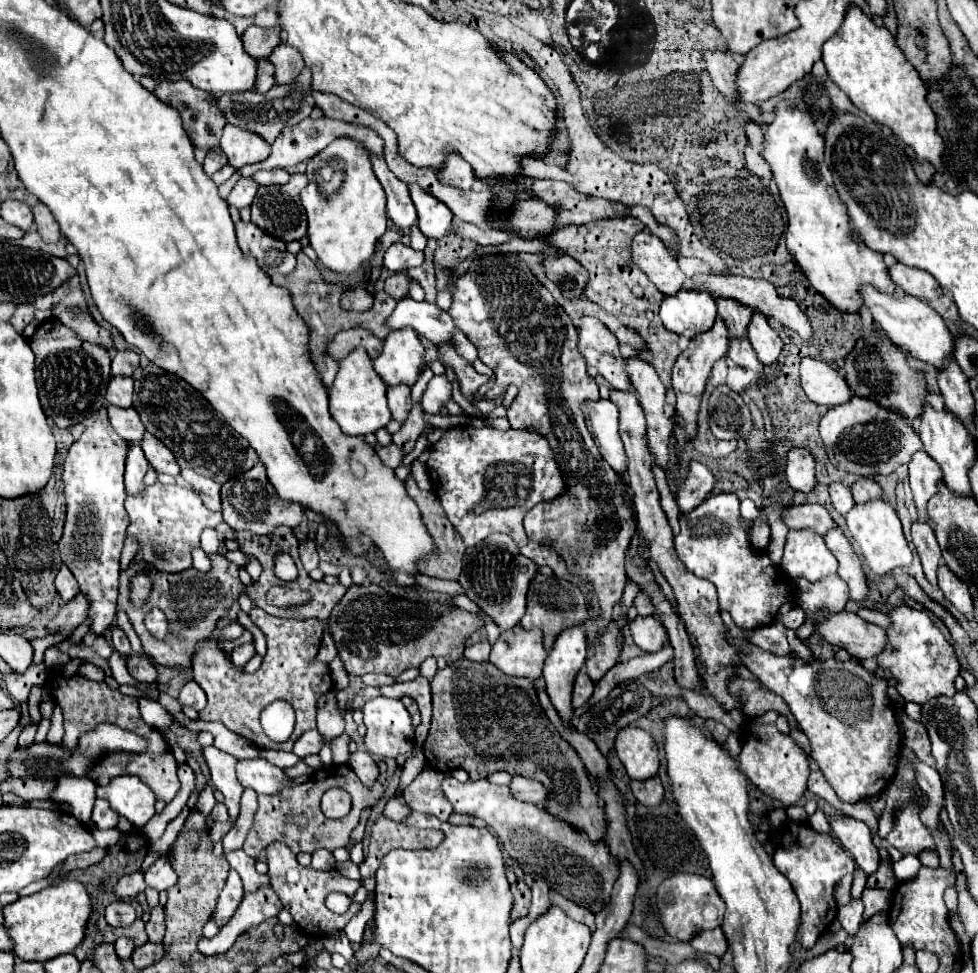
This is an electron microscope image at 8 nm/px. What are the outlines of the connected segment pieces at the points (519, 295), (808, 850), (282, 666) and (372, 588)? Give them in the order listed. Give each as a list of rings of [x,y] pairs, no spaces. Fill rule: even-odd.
[[[490,254],[478,258],[476,262],[472,262],[468,272],[456,280],[452,296],[454,300],[448,312],[452,314],[454,324],[478,348],[478,358],[494,372],[494,376],[498,374],[498,380],[508,380],[506,384],[518,386],[518,394],[508,408],[508,420],[512,428],[532,428],[536,434],[544,436],[562,472],[566,484],[564,494],[556,500],[536,504],[524,516],[524,530],[526,536],[536,544],[548,540],[548,546],[566,562],[568,574],[578,576],[592,586],[588,592],[588,600],[598,600],[600,614],[596,618],[588,618],[582,626],[590,642],[590,652],[594,652],[594,644],[598,642],[602,628],[612,622],[614,606],[620,600],[620,592],[624,590],[624,560],[632,536],[636,534],[636,510],[634,504],[624,498],[628,486],[608,464],[604,464],[592,440],[592,434],[586,428],[586,416],[582,406],[586,402],[600,400],[600,394],[594,378],[586,374],[584,360],[580,360],[576,352],[576,326],[572,324],[568,314],[556,304],[552,294],[528,272],[528,266],[522,264],[516,254]]]
[[[786,822],[784,838],[780,840],[778,850],[774,852],[776,868],[792,882],[794,892],[802,904],[802,920],[798,928],[798,942],[804,948],[812,948],[816,940],[830,928],[838,914],[838,904],[834,900],[836,884],[856,870],[856,862],[852,856],[842,850],[832,836],[822,836],[814,832],[808,824]]]
[[[256,606],[250,610],[248,616],[264,632],[267,640],[266,656],[256,674],[246,674],[242,669],[236,668],[228,654],[218,648],[216,640],[206,638],[196,642],[196,652],[192,656],[193,679],[208,696],[206,708],[200,710],[200,720],[222,722],[228,730],[250,740],[258,748],[290,752],[294,742],[306,730],[316,728],[316,712],[318,712],[316,702],[323,693],[326,694],[334,686],[328,664],[318,660],[324,626],[316,618],[310,620],[276,618]],[[276,700],[285,700],[292,704],[295,713],[300,717],[295,724],[294,734],[284,744],[276,744],[268,740],[258,722],[262,708]]]
[[[352,584],[346,596],[332,610],[326,624],[338,648],[338,656],[342,658],[346,672],[350,676],[364,676],[368,672],[400,676],[406,668],[418,668],[426,658],[444,658],[446,664],[454,664],[460,658],[464,658],[464,642],[476,630],[484,628],[480,614],[462,608],[452,608],[440,602],[416,602],[416,600],[392,596],[386,590],[382,590],[378,584],[366,584],[366,586]]]

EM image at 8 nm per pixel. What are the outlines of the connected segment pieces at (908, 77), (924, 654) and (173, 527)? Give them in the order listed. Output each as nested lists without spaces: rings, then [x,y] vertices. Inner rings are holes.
[[[850,4],[838,32],[824,42],[822,62],[830,80],[848,94],[858,110],[868,114],[876,124],[888,126],[916,152],[920,162],[928,160],[940,168],[944,144],[936,132],[936,114],[926,102],[924,82],[884,26],[876,26],[858,6]]]
[[[896,606],[888,612],[888,618],[890,618],[890,626],[886,628],[888,642],[884,650],[876,656],[876,662],[880,668],[892,674],[892,680],[896,680],[896,690],[900,692],[900,696],[906,702],[916,704],[924,704],[924,700],[930,700],[940,694],[952,696],[952,692],[956,692],[954,678],[960,674],[960,664],[956,660],[954,648],[932,624],[928,614],[908,606]]]
[[[160,482],[146,486],[140,496],[128,496],[126,512],[130,516],[126,538],[134,538],[138,542],[134,560],[144,564],[144,568],[154,568],[168,574],[178,574],[192,568],[192,550],[200,546],[202,530],[216,528],[222,522],[222,514],[208,510],[192,488],[178,484],[166,486]]]

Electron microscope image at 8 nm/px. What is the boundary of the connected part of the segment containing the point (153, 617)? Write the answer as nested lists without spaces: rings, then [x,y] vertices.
[[[152,608],[152,610],[146,614],[144,624],[146,624],[148,632],[150,632],[156,640],[166,640],[166,638],[170,636],[166,614],[164,614],[160,608]]]

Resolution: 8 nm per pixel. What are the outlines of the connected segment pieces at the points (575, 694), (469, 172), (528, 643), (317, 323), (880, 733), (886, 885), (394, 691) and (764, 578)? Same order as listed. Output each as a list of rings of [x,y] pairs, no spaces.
[[[582,668],[576,676],[576,682],[574,682],[574,690],[572,690],[572,706],[574,708],[580,708],[588,702],[588,698],[592,696],[592,688],[594,688],[594,682],[588,678],[586,670]]]
[[[454,150],[446,152],[444,168],[438,170],[438,178],[448,186],[456,186],[456,188],[464,188],[464,190],[468,190],[472,186],[472,182],[476,180],[472,166]]]
[[[520,626],[500,634],[490,652],[490,662],[506,676],[538,680],[546,660],[540,630],[524,630]]]
[[[302,252],[296,254],[296,260],[298,260],[298,264],[296,264],[296,268],[294,268],[290,274],[286,274],[286,276],[272,276],[272,282],[274,282],[276,286],[286,288],[286,290],[290,292],[292,304],[294,304],[298,316],[300,316],[300,318],[306,322],[306,326],[310,328],[310,342],[308,342],[310,360],[312,360],[312,364],[314,364],[318,376],[322,378],[324,386],[330,386],[330,384],[334,382],[336,372],[338,372],[338,362],[332,360],[330,356],[326,356],[326,352],[324,352],[324,340],[332,340],[332,336],[334,336],[336,332],[340,332],[340,330],[350,330],[350,328],[358,328],[358,326],[370,328],[372,332],[376,332],[376,336],[384,338],[384,336],[390,332],[390,328],[384,328],[384,320],[386,320],[386,316],[392,314],[396,302],[394,302],[386,292],[378,292],[378,294],[374,296],[374,306],[372,306],[372,310],[362,312],[362,314],[358,314],[358,312],[344,312],[344,310],[340,308],[340,304],[338,304],[340,294],[342,294],[342,288],[324,284],[322,278],[320,278],[320,272],[318,272],[318,268],[316,268],[316,264],[314,264],[308,256],[304,256]]]
[[[730,636],[730,644],[740,652],[740,660],[754,678],[784,698],[800,730],[810,740],[810,756],[816,760],[820,772],[840,800],[854,804],[872,798],[890,786],[900,750],[900,732],[886,696],[886,680],[874,678],[874,674],[864,670],[858,660],[838,662],[832,658],[826,662],[814,660],[802,664],[802,660],[796,658],[764,652],[744,638]]]
[[[881,862],[879,869],[868,877],[866,887],[892,890],[897,884],[897,879],[891,868],[892,863]]]
[[[418,676],[412,682],[398,682],[394,686],[388,688],[380,688],[380,692],[390,698],[402,698],[402,696],[410,696],[418,702],[418,708],[421,714],[420,726],[416,728],[416,742],[424,744],[426,736],[428,736],[428,728],[430,728],[430,718],[432,718],[432,694],[430,682],[424,676]]]
[[[736,494],[710,496],[690,514],[680,516],[680,534],[674,536],[674,548],[692,574],[716,586],[720,608],[732,616],[738,628],[762,628],[776,620],[774,616],[788,592],[794,592],[794,580],[790,582],[780,568],[774,568],[766,552],[758,552],[744,540],[744,532],[736,524],[738,516],[740,500]]]

